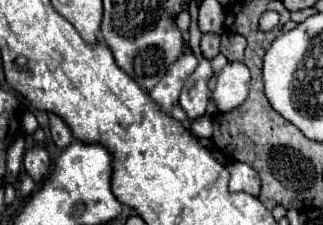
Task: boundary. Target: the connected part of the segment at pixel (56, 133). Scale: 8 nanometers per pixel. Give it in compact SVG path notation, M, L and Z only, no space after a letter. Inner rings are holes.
M49 114L49 124L51 124L51 136L53 136L53 142L59 146L59 148L67 148L75 138L69 130L69 126L57 116L57 114Z

